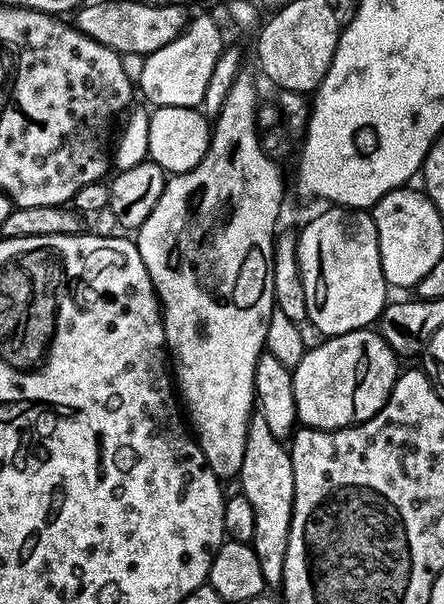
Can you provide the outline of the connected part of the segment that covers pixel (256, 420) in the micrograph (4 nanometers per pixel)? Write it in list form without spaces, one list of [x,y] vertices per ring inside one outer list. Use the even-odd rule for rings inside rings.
[[[253,414],[248,422],[246,453],[238,476],[239,490],[254,505],[252,548],[258,557],[262,577],[269,588],[279,588],[284,581],[284,554],[290,541],[290,521],[294,505],[294,469],[289,448],[270,433],[266,417]]]

